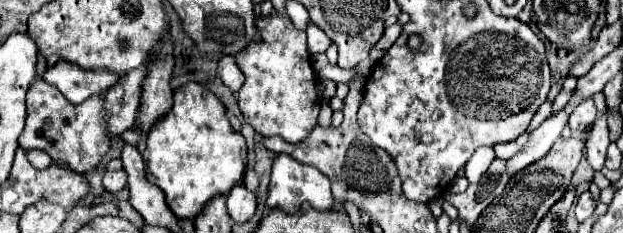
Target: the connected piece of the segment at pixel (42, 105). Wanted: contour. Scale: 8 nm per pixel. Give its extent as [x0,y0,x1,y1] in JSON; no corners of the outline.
[19,81,111,173]

